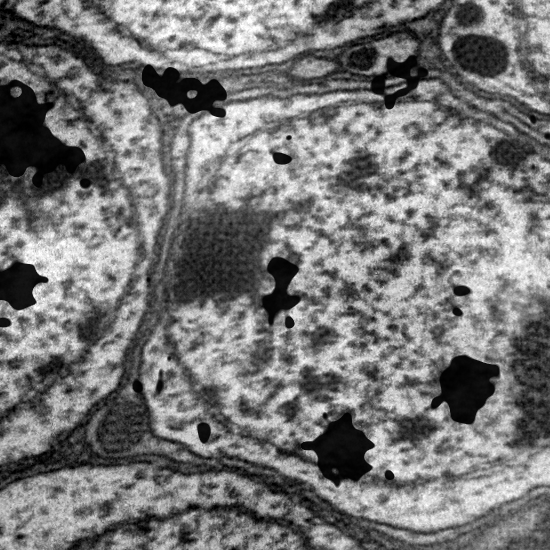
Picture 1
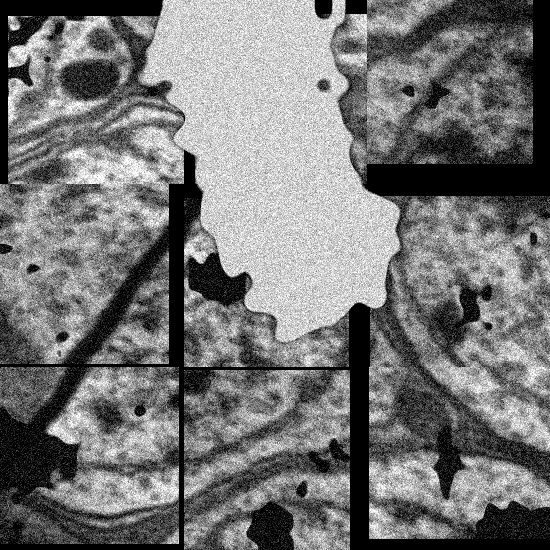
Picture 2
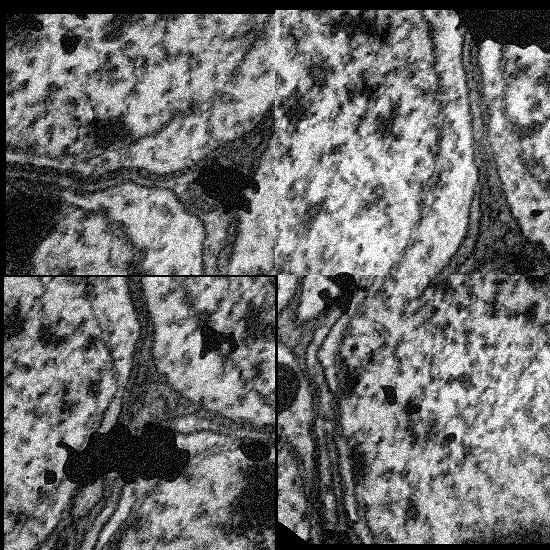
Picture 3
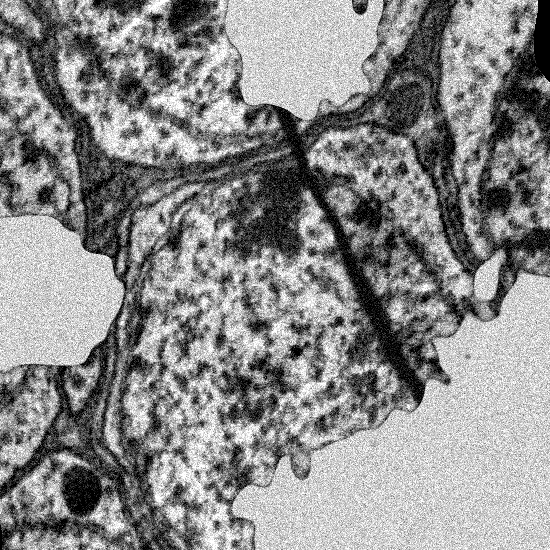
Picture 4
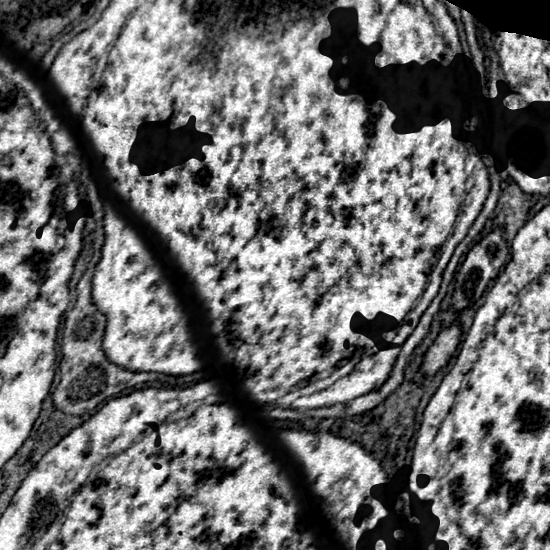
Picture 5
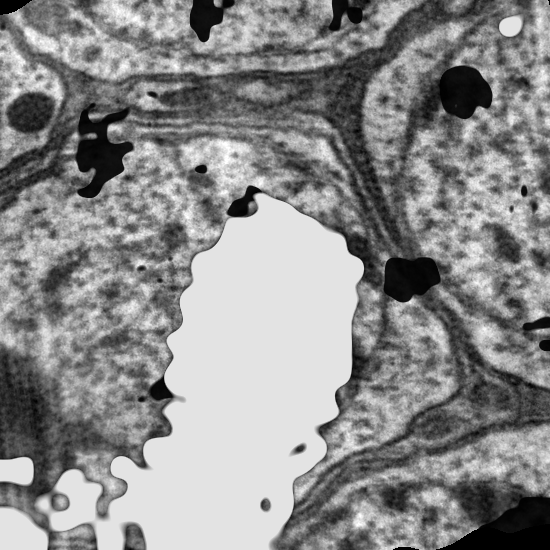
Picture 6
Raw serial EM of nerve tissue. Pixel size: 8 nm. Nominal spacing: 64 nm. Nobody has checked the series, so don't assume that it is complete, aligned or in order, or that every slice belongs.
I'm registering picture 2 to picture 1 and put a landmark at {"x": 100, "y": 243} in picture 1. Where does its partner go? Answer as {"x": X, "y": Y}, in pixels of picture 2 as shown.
{"x": 437, "y": 247}

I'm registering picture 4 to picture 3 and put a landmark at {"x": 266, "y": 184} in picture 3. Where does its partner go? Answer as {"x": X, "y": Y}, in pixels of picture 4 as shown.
{"x": 454, "y": 82}

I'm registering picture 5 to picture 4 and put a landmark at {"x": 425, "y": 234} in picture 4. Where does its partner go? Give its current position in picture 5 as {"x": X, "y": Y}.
{"x": 129, "y": 244}

